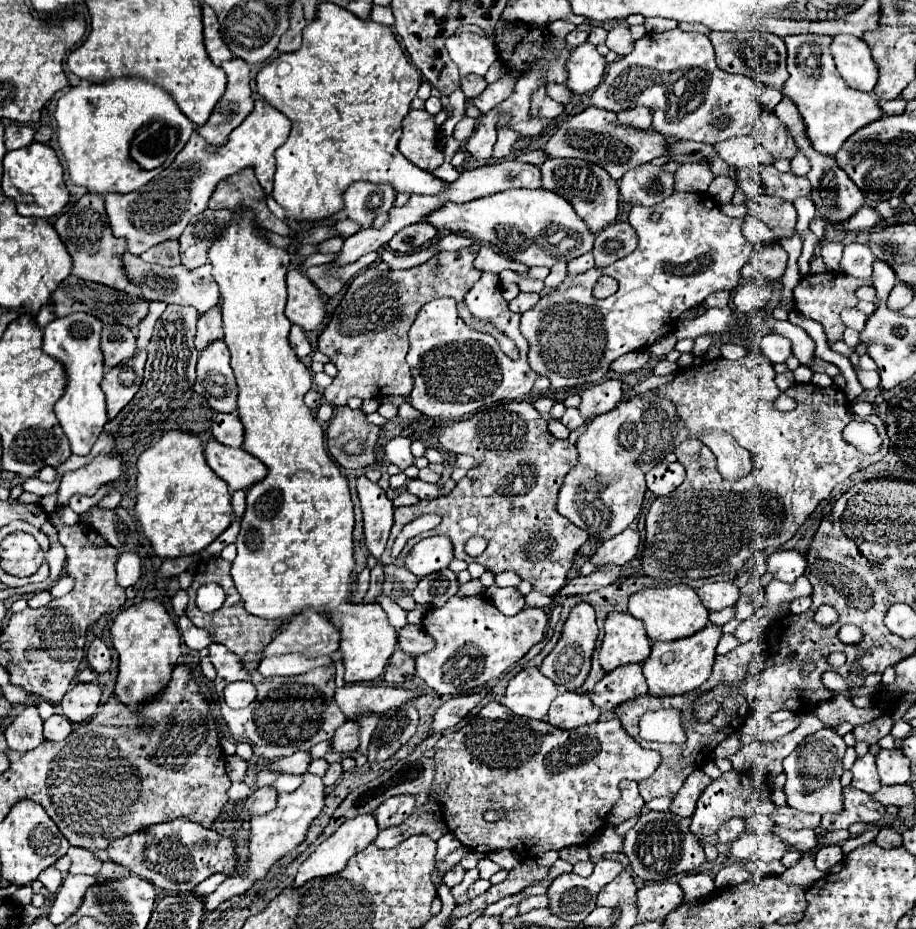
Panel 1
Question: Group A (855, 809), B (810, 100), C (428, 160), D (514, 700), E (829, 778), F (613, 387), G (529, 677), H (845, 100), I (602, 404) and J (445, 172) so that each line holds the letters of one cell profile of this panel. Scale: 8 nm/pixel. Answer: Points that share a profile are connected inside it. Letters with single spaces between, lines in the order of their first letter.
A
B H
C
D G
E
F I
J

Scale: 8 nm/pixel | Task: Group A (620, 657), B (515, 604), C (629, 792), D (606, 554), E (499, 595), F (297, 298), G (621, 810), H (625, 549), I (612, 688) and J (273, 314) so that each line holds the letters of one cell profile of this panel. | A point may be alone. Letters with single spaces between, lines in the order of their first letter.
A
B E
C G
D H
F
I
J

